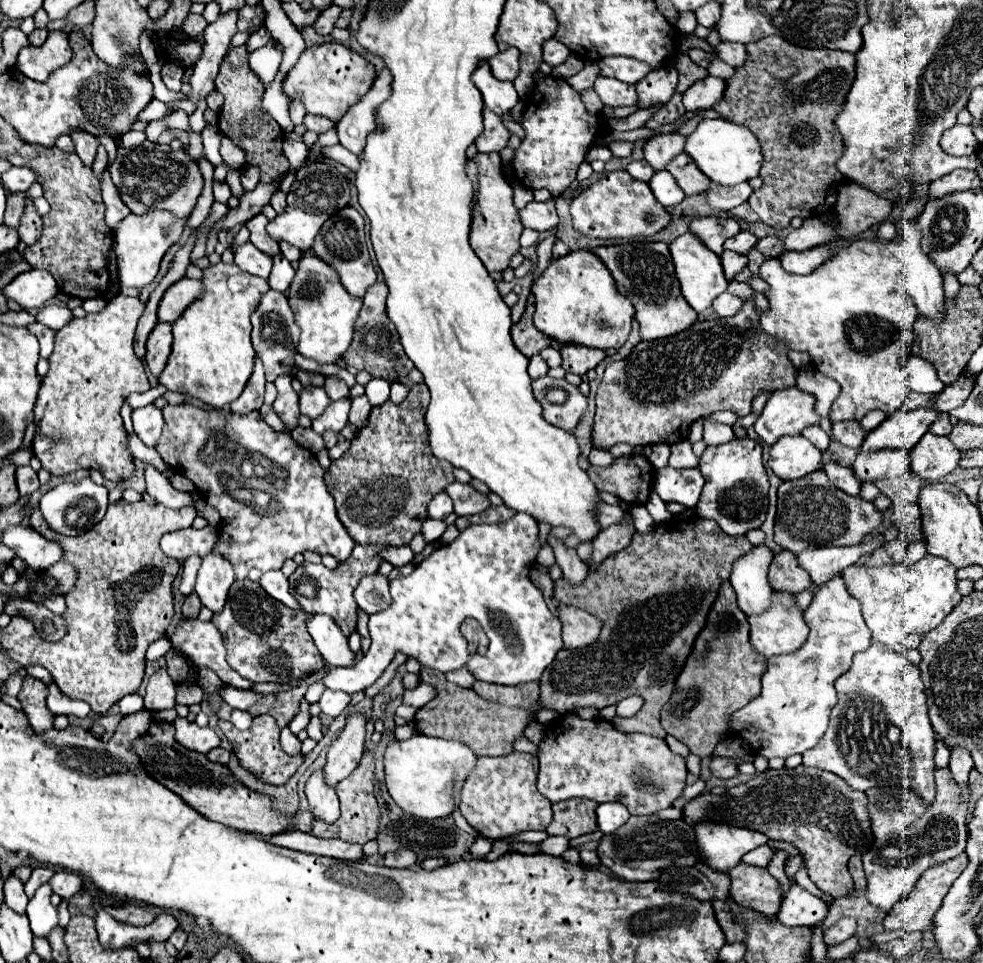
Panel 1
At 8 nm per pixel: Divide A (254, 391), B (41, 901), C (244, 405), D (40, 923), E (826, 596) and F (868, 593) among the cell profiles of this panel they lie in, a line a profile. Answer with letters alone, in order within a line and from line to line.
A C
B D
E
F

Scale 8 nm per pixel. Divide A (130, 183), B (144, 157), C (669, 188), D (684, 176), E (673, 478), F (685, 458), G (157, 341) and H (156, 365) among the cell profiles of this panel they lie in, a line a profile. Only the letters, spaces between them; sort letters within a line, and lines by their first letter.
A B
C
D
E
F
G H

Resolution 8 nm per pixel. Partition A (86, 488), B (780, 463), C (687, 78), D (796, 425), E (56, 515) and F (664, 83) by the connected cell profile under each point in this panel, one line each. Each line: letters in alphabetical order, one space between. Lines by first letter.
A E
B
C
D
F

